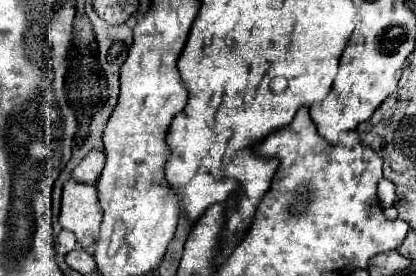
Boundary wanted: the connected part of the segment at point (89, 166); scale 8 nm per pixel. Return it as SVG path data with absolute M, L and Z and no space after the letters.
M92 150L92 152L88 152L88 156L74 168L72 178L78 180L78 182L96 184L102 168L104 168L104 152L102 152L102 150Z

